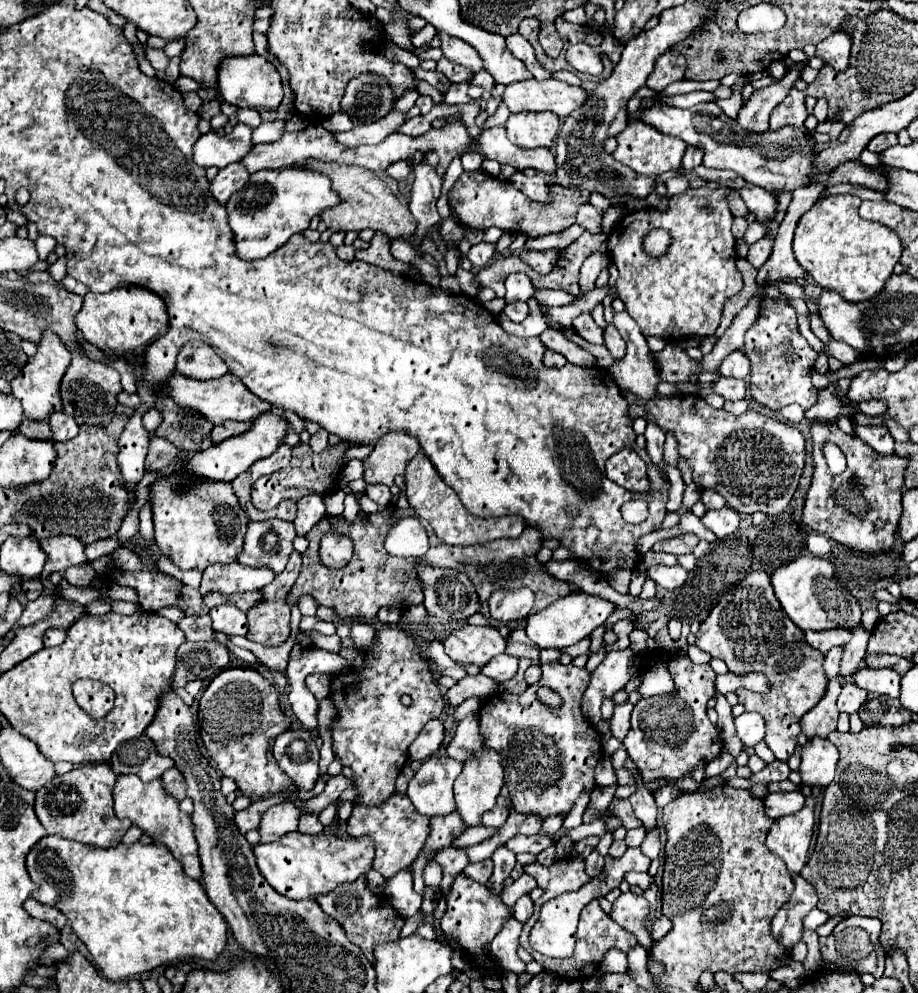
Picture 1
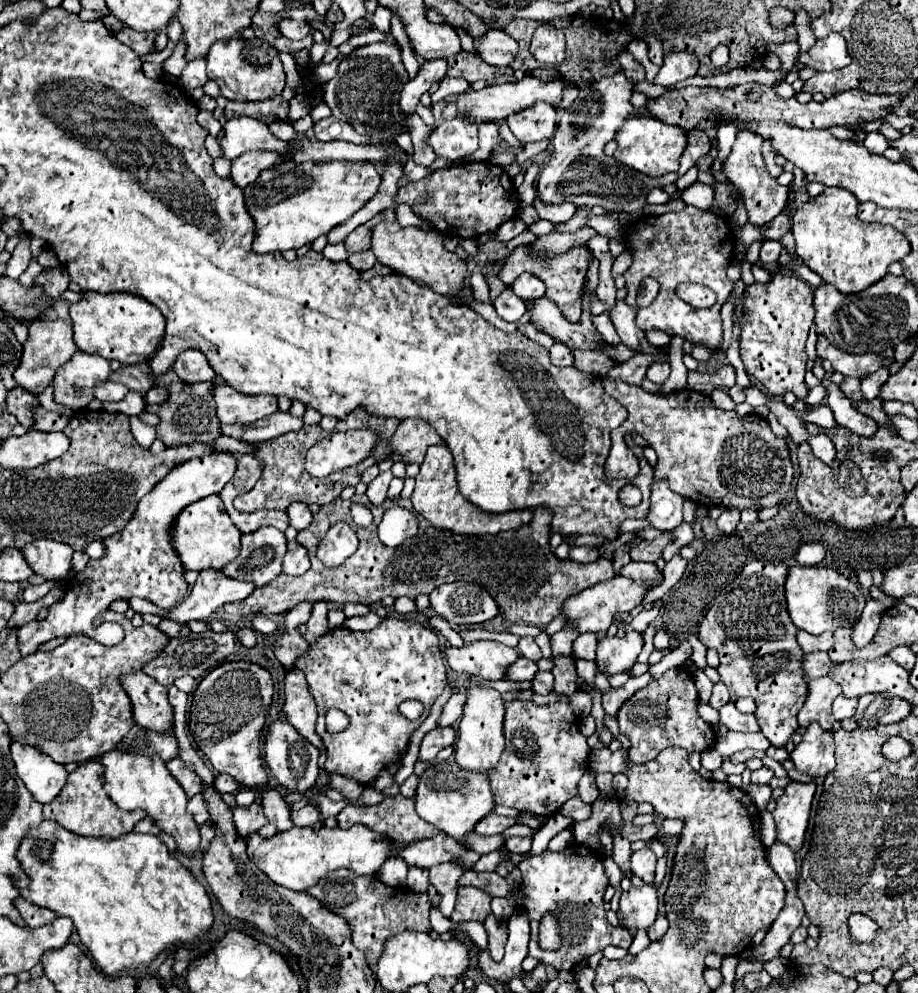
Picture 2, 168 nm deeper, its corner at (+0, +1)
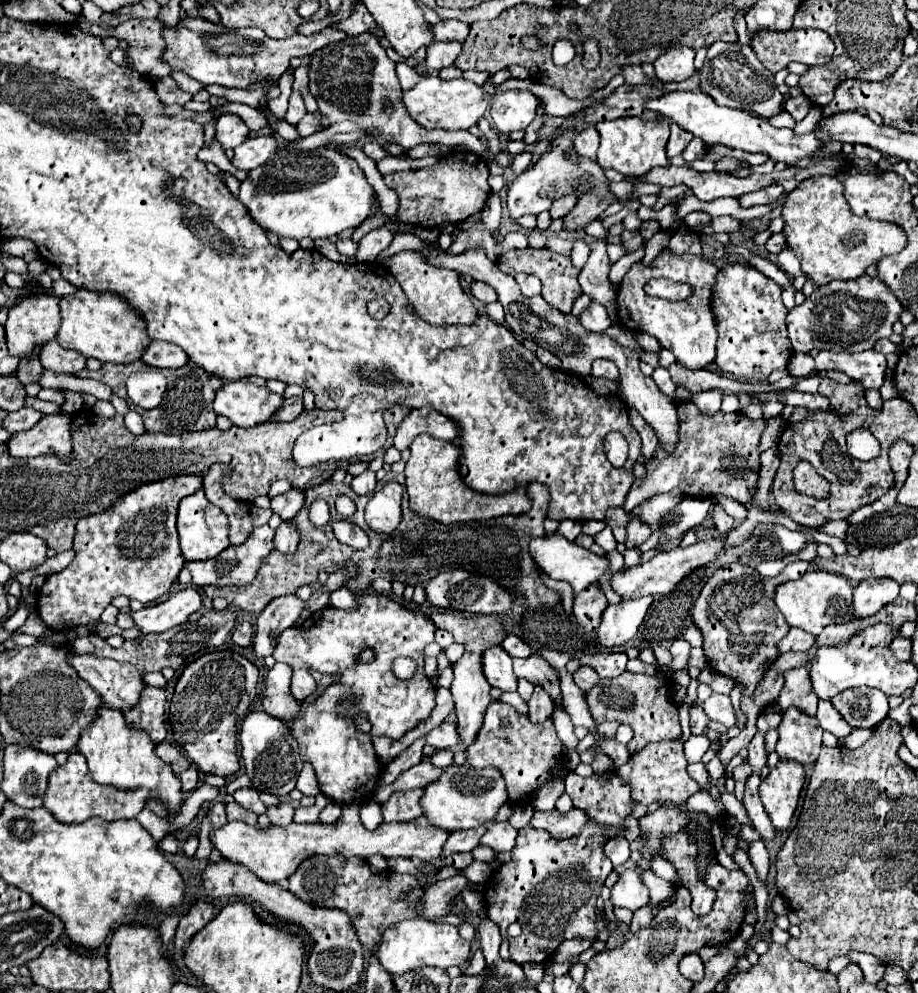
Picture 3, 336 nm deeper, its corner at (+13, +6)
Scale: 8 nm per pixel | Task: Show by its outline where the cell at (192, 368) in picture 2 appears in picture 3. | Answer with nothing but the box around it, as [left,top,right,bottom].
[141,340,187,368]

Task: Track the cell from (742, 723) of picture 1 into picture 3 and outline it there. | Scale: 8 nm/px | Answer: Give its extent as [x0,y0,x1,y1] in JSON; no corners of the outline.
[703,694,735,728]

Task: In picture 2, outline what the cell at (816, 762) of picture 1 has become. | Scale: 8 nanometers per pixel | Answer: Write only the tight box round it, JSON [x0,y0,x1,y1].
[790,723,834,777]

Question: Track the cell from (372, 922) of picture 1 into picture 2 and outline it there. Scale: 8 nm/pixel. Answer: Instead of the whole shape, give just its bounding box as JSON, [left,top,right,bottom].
[308,871,430,969]

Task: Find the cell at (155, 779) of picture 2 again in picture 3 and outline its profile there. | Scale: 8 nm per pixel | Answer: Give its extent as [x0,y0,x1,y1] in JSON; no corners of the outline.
[77,706,181,814]

